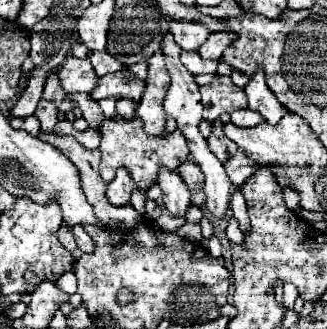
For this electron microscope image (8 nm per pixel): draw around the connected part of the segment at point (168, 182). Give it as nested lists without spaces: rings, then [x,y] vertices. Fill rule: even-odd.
[[[160,170],[158,186],[162,188],[162,202],[172,216],[186,216],[190,206],[190,192],[176,172]]]

